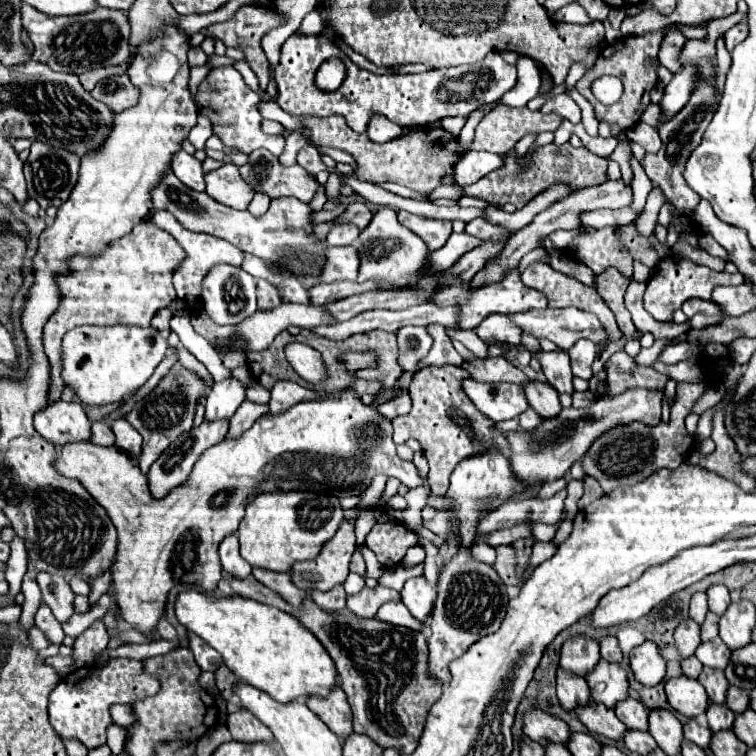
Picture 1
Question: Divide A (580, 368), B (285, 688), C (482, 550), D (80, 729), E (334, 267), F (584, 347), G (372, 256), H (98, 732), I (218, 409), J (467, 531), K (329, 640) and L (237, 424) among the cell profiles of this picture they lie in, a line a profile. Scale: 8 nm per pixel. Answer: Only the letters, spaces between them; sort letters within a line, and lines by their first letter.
A F
B
C
D H
E
G
I
J
K
L

